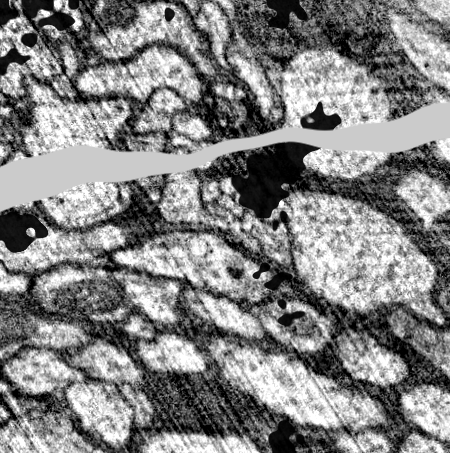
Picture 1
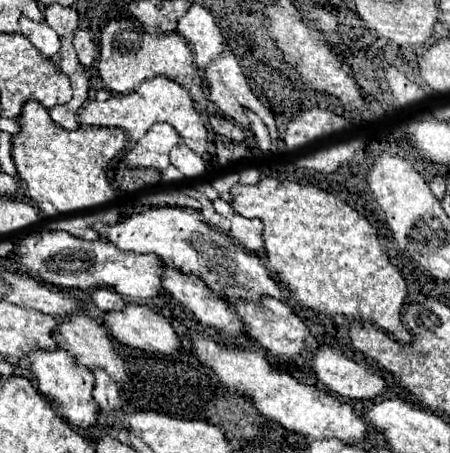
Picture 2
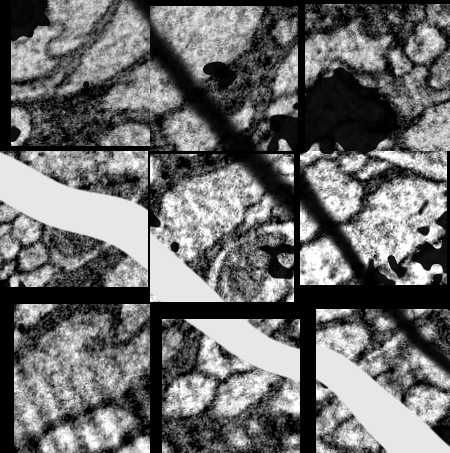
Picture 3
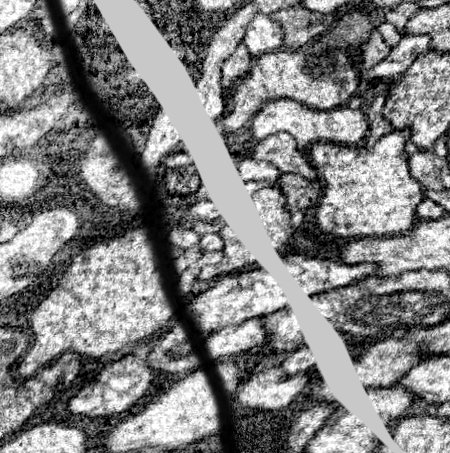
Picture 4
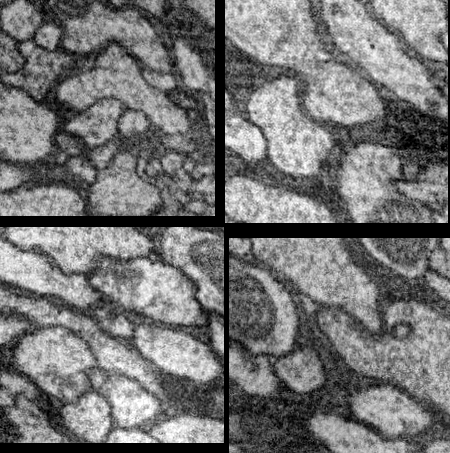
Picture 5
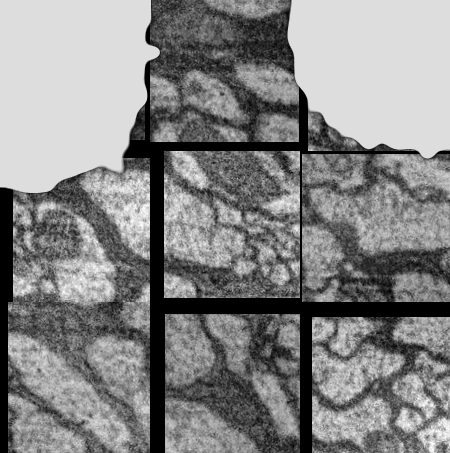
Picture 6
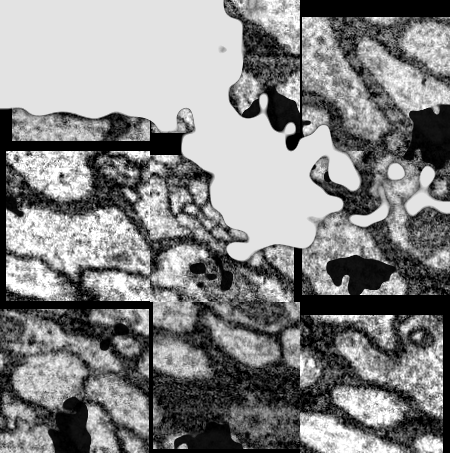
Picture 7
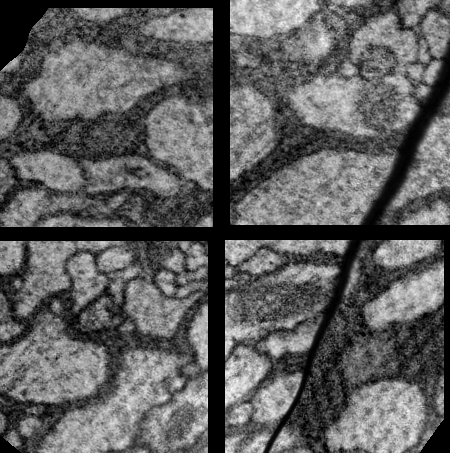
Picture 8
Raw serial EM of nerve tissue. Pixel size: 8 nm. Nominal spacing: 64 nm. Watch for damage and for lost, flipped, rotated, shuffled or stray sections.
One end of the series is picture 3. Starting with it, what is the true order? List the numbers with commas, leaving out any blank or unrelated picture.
3, 5, 6, 7, 8, 2, 1, 4

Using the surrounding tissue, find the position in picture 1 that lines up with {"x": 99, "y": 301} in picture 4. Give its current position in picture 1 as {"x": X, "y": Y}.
{"x": 377, "y": 260}

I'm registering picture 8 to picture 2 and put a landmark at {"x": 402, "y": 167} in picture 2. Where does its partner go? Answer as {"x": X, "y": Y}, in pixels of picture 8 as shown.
{"x": 319, "y": 86}

